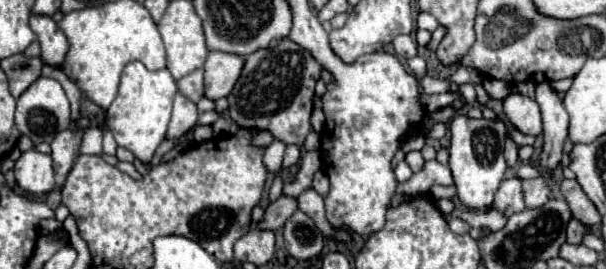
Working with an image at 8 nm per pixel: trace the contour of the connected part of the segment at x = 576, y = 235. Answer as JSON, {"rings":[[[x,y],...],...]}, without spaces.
{"rings":[[[571,219],[571,223],[567,225],[567,241],[569,243],[581,243],[581,239],[583,239],[583,235],[587,233],[587,227],[583,225],[583,223],[579,223],[579,221],[575,221],[575,219]]]}

